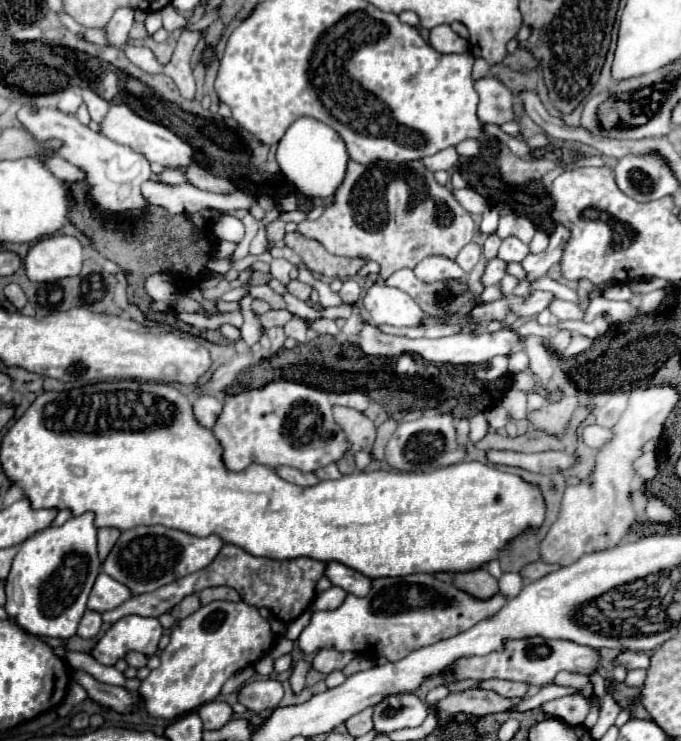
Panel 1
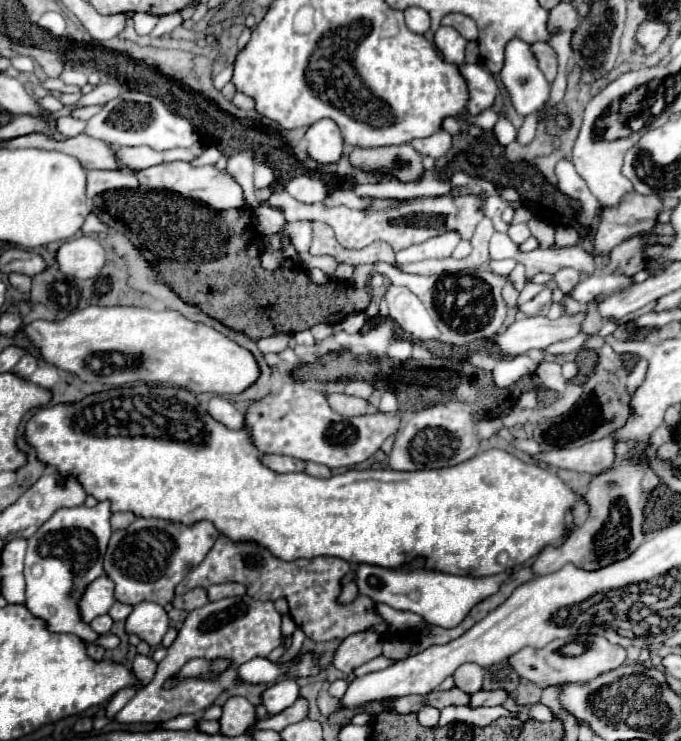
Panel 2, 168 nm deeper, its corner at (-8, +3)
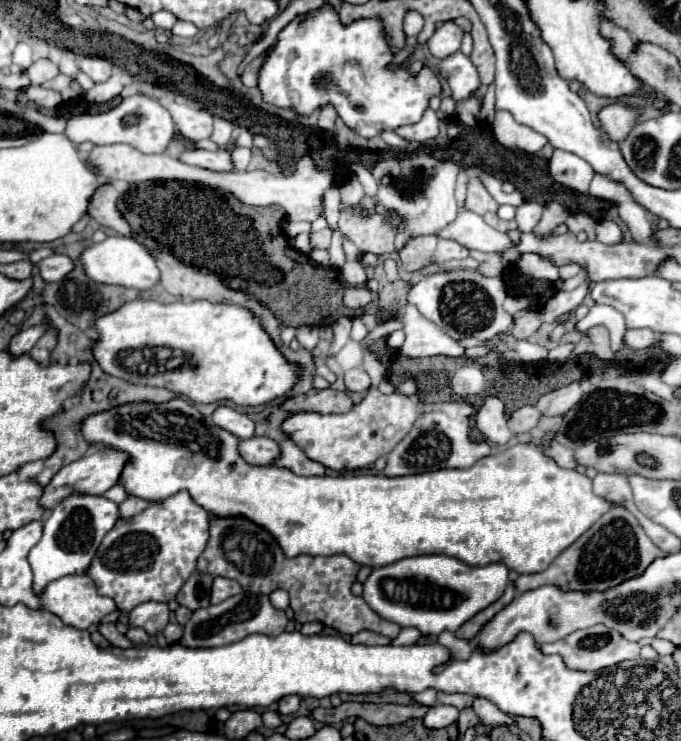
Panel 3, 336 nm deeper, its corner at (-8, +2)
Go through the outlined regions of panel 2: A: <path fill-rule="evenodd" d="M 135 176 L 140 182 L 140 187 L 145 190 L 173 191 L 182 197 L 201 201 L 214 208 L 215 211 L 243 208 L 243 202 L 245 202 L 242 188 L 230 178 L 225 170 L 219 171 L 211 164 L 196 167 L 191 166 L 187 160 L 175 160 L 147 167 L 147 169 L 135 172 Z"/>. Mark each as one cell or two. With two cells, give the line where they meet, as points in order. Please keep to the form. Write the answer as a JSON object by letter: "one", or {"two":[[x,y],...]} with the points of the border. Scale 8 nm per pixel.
{"A":"one"}

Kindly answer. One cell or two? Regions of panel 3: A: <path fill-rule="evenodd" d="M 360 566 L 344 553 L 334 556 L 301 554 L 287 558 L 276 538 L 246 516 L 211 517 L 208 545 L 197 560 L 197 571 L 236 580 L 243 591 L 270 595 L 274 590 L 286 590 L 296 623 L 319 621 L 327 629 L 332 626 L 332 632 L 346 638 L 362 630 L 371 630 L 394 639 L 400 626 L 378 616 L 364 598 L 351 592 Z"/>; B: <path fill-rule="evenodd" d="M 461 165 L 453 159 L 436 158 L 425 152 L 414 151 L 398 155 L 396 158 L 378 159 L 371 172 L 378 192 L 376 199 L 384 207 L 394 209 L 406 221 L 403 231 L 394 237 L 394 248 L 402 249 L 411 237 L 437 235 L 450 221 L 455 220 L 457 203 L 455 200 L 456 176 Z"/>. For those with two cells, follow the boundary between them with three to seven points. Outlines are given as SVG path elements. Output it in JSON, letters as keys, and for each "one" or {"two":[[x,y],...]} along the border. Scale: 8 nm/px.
{"A":"one","B":"one"}

